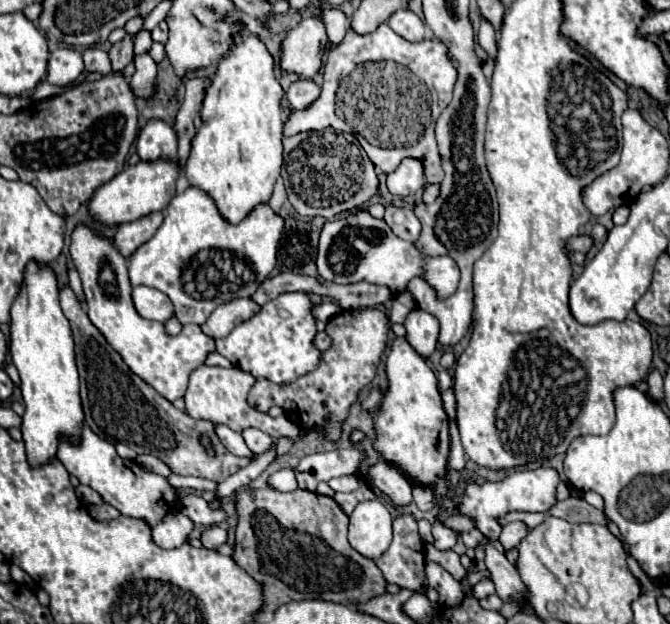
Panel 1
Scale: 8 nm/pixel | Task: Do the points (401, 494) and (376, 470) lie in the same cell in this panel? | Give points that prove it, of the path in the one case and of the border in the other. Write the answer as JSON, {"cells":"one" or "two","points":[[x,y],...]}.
{"cells":"one","points":[[393,487]]}

